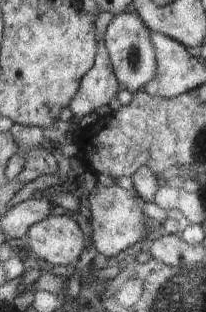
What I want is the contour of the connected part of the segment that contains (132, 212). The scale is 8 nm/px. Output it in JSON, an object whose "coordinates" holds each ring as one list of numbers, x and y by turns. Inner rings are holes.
{"coordinates":[[117,183,111,187,96,184,87,193,91,207,92,224,91,237,92,247,106,257,114,257,124,251,127,247,132,247,138,242,142,242,151,233,146,224,147,215,142,212,138,197,140,197,133,187,133,190,127,190]]}

